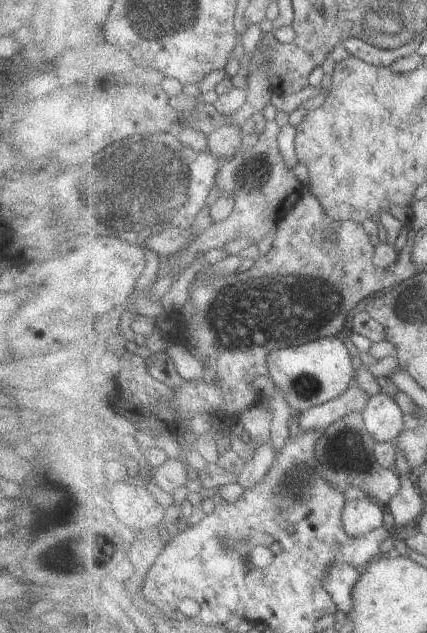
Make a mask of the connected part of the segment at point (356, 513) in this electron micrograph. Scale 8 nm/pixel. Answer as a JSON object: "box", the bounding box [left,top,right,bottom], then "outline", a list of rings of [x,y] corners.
{"box":[343,494,386,536],"outline":[[[366,494],[365,499],[352,500],[344,506],[343,520],[350,536],[362,536],[384,526],[386,512],[370,499]]]}

